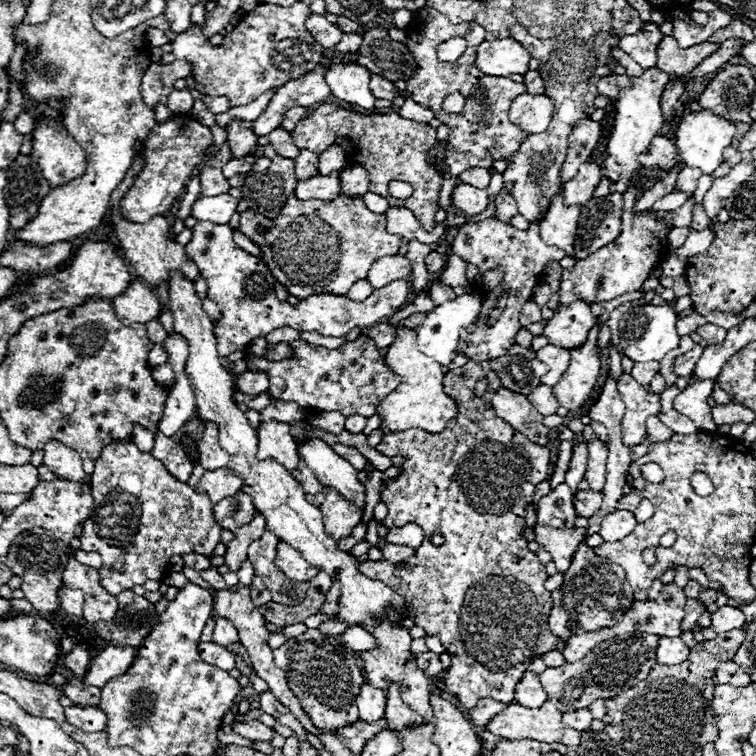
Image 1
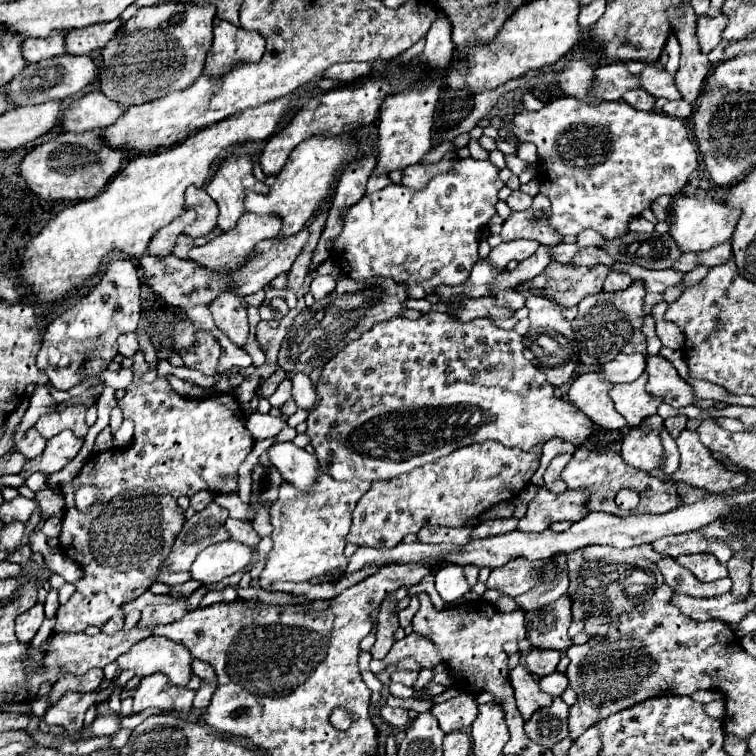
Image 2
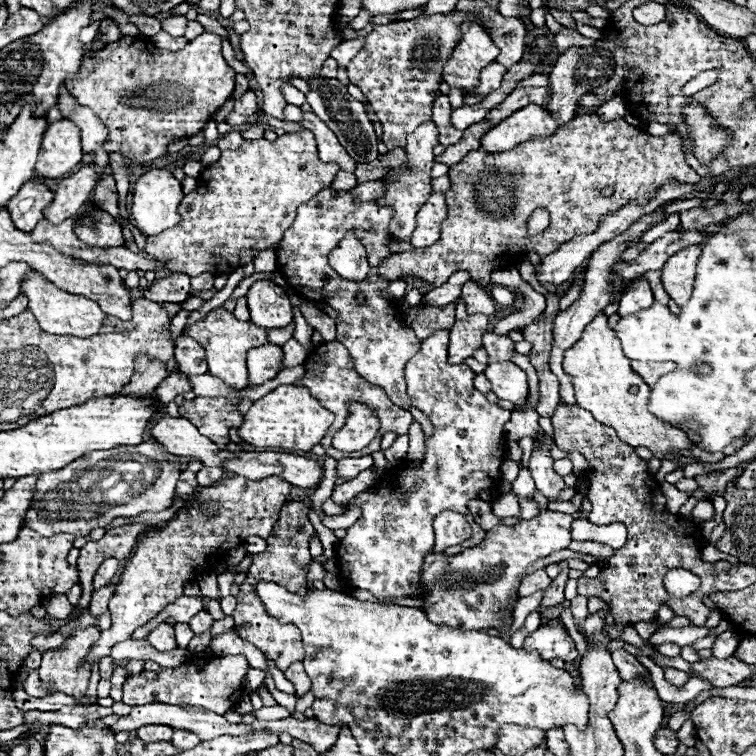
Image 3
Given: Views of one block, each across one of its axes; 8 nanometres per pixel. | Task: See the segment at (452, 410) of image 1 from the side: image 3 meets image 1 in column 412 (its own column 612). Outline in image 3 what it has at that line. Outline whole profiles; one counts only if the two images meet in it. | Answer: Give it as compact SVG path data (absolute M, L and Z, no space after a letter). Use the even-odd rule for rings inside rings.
M600 312L594 322L590 322L582 334L582 338L570 348L570 354L564 354L564 362L562 362L564 372L570 374L572 378L572 386L574 386L574 396L576 396L576 404L588 412L592 412L596 416L598 422L602 422L604 426L610 426L618 432L618 438L630 446L646 446L656 458L664 460L668 458L670 450L686 450L692 448L690 440L686 438L686 434L674 426L668 426L666 422L660 422L654 414L648 412L648 402L650 402L650 388L648 384L630 368L630 360L624 358L622 350L620 350L620 342L616 342L614 330L608 326L608 318L604 316L604 312Z

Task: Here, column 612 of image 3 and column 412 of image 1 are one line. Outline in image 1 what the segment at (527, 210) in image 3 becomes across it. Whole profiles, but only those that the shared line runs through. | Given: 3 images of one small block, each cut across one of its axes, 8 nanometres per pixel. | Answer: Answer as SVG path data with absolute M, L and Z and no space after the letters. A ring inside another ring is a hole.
M322 102L310 110L302 122L294 128L294 144L298 148L322 152L332 144L338 144L346 150L348 162L362 162L370 174L370 190L384 196L390 206L406 206L414 210L414 216L422 222L424 230L432 232L436 222L434 214L440 210L440 188L442 188L442 176L426 166L426 154L428 150L436 144L436 128L424 124L424 122L414 122L398 116L396 112L390 114L358 114L352 110L344 110L336 106L334 102ZM390 180L402 180L408 182L414 192L410 198L392 198L388 192L388 182Z

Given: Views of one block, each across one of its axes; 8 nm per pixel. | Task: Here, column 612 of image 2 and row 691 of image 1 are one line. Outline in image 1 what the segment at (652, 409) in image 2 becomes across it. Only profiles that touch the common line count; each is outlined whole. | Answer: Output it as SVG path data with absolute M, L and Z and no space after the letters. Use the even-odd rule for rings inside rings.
M396 682L388 684L388 692L386 692L386 724L390 730L400 732L402 728L408 728L412 724L422 724L424 718L414 712L404 700L402 700L402 690Z

